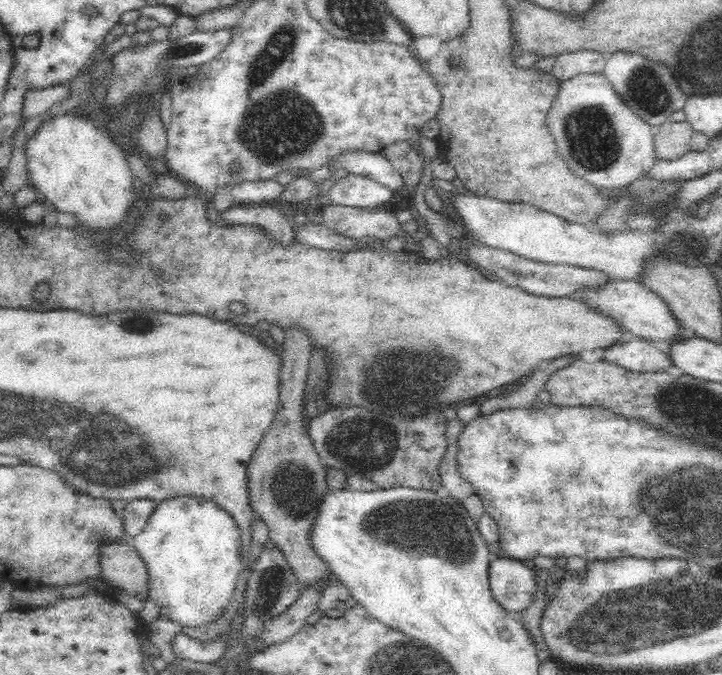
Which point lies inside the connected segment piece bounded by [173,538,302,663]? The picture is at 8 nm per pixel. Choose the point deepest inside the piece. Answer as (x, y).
(272, 588)

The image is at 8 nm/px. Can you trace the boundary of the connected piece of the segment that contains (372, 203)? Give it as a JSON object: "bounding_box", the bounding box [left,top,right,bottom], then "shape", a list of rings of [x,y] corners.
{"bounding_box":[328,173,394,209],"shape":[[[349,173],[331,185],[328,195],[332,205],[374,209],[392,202],[394,191],[372,178]]]}

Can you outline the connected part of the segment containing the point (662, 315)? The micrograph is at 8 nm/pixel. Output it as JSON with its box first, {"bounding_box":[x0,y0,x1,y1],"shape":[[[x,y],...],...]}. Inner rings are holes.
{"bounding_box":[584,279,692,355],"shape":[[[622,279],[612,280],[605,289],[600,289],[595,293],[586,293],[584,299],[606,314],[613,316],[625,330],[629,330],[634,336],[644,336],[646,341],[662,347],[668,355],[671,355],[676,343],[692,339],[689,338],[687,330],[683,330],[668,302],[642,283]]]}

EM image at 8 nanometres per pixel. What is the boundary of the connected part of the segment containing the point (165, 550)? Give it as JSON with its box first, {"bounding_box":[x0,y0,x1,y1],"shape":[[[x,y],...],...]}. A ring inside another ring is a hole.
{"bounding_box":[130,495,242,626],"shape":[[[175,495],[156,502],[142,532],[130,538],[130,544],[147,564],[151,600],[161,608],[164,617],[173,618],[183,626],[204,624],[218,616],[220,608],[232,598],[232,588],[242,565],[241,530],[232,515],[214,499],[195,495]]]}

